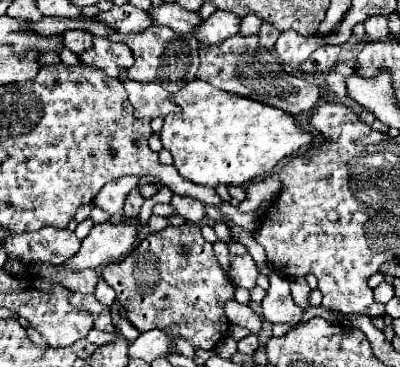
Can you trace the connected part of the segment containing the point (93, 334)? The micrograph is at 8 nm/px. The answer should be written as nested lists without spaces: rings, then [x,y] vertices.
[[[91,329],[89,331],[89,335],[87,335],[87,341],[89,343],[93,343],[93,345],[105,345],[107,341],[111,341],[111,339],[115,339],[115,335],[113,333],[103,333],[103,331],[99,331],[99,329]]]

